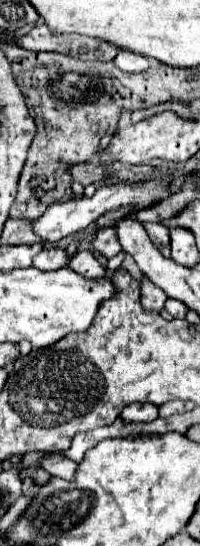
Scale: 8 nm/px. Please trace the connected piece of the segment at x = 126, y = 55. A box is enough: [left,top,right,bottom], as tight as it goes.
[114,52,150,72]

